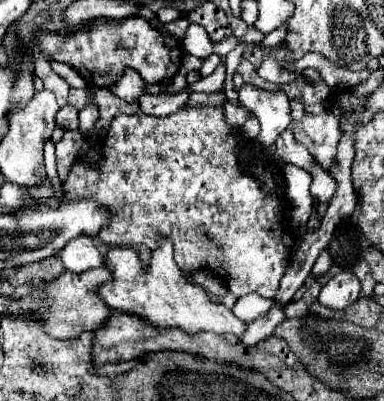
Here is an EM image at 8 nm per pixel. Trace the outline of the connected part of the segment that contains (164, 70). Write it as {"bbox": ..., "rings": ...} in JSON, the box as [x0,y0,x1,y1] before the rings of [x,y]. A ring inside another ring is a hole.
{"bbox":[40,19,182,87],"rings":[[[94,19],[84,29],[70,35],[50,35],[40,33],[42,53],[48,53],[52,59],[72,65],[88,85],[110,87],[120,77],[124,67],[134,67],[146,83],[160,83],[164,79],[172,79],[182,63],[182,55],[178,53],[180,45],[168,45],[168,37],[160,31],[152,29],[144,19]],[[170,51],[176,51],[170,55]]]}

